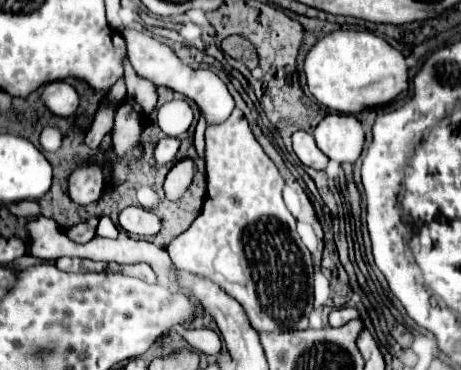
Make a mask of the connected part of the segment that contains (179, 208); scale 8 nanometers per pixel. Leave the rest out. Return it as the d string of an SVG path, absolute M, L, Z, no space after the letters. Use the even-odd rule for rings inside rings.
M197 167L197 173L195 173L195 177L191 181L193 191L185 191L185 195L181 195L181 199L177 199L177 201L167 203L165 193L163 193L163 189L159 185L159 206L152 212L161 217L161 221L163 221L163 231L159 233L161 247L167 247L165 243L169 243L177 235L181 235L195 221L195 217L201 213L201 205L203 205L201 197L205 197L205 187L203 185L205 185L203 167L201 167L201 171ZM166 205L169 207L169 217L165 215Z

